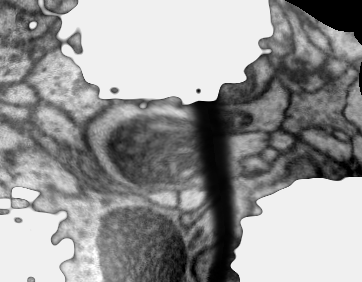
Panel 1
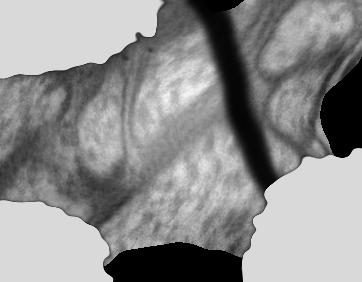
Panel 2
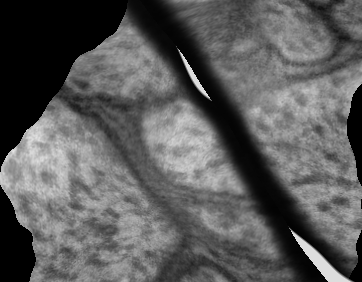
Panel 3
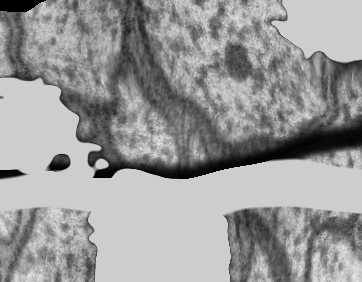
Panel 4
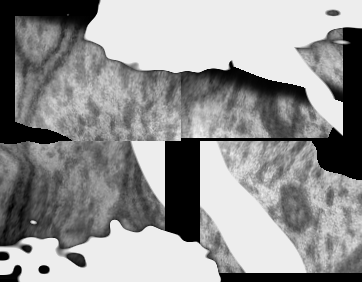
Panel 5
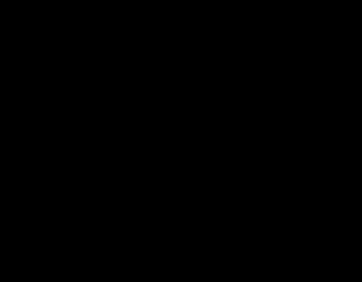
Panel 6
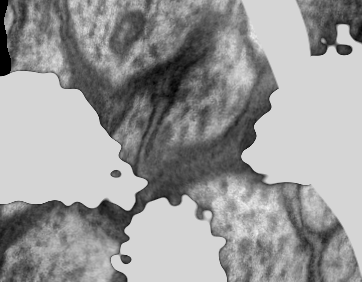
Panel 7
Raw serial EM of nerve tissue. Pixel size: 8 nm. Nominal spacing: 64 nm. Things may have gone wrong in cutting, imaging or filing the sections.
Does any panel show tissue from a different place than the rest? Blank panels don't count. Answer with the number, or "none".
1

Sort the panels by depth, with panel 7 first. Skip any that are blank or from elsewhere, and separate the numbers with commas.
7, 2, 5, 4, 3

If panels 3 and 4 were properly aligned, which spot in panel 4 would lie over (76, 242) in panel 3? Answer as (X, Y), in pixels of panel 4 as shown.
(252, 43)

